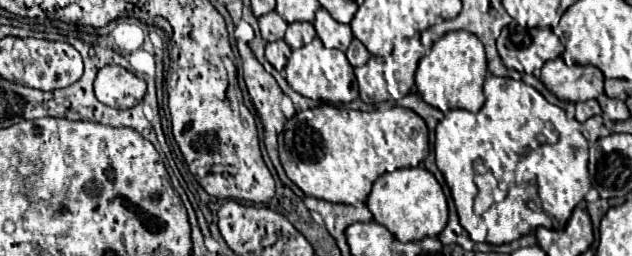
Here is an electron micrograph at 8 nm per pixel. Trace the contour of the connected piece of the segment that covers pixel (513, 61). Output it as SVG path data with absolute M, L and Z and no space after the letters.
M522 26L504 28L496 40L496 47L508 69L534 76L540 76L544 62L558 58L565 49L550 28L532 28L528 34Z

